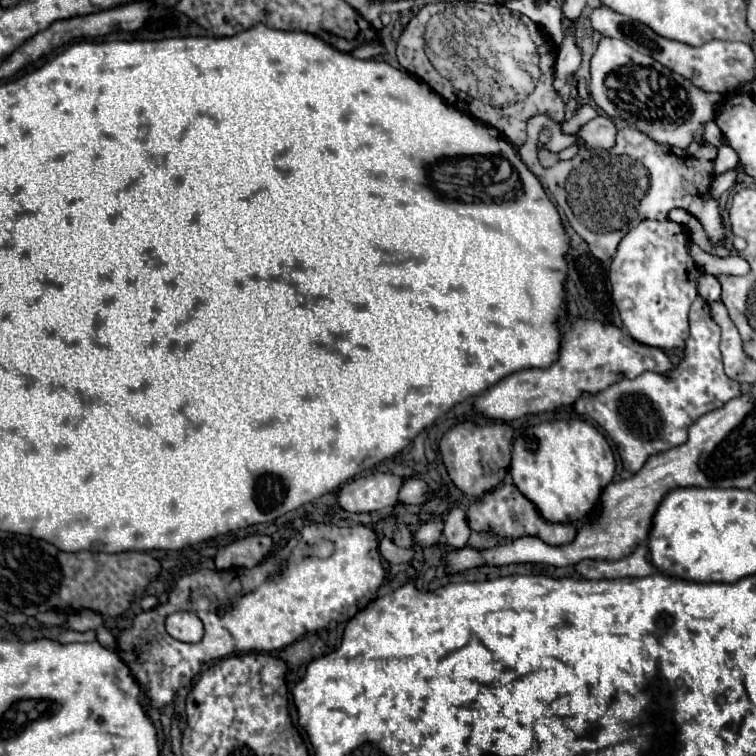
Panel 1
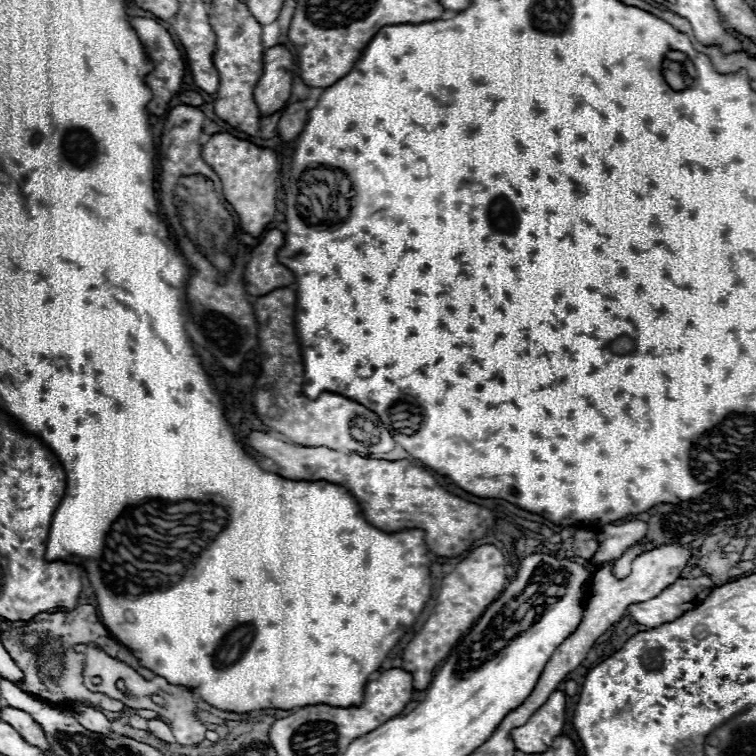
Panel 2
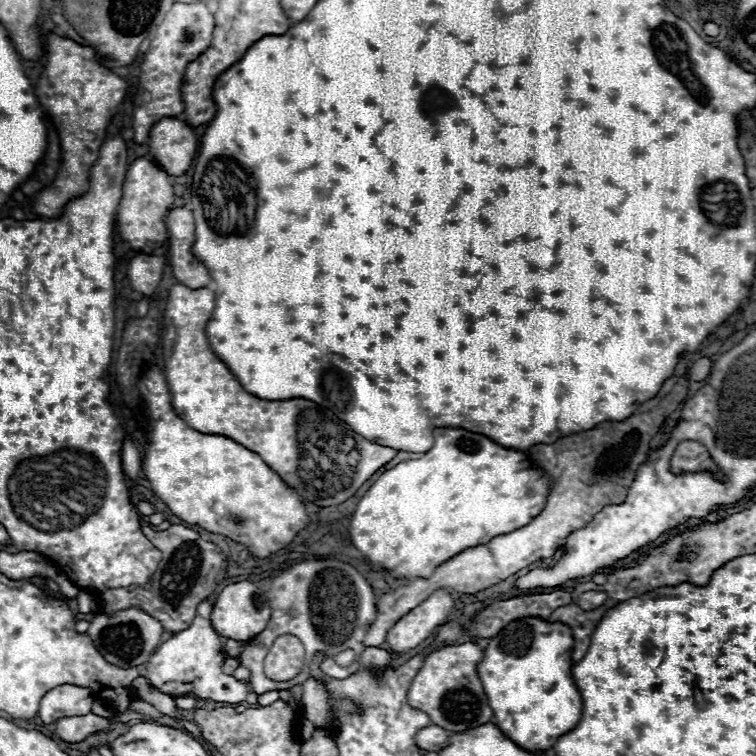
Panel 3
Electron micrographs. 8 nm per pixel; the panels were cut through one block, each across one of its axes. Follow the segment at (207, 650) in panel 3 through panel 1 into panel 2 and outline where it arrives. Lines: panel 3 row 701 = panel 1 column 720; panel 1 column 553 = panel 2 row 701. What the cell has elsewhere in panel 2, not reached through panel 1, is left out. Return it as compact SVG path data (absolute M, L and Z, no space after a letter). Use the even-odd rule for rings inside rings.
M156 676L156 678L150 680L150 682L146 682L144 678L138 678L138 682L134 682L134 686L130 686L128 692L132 692L136 698L124 698L124 694L120 694L118 690L106 690L106 696L114 698L114 700L120 700L120 702L126 704L128 708L134 708L134 710L146 708L146 710L154 710L154 712L158 712L158 714L170 718L170 720L172 720L174 738L176 738L178 744L184 744L184 746L196 746L198 742L204 740L206 728L202 726L202 722L194 720L194 716L192 716L192 712L196 710L196 696L194 696L192 692L188 692L188 690L184 690L184 688L180 688L180 686L172 686L172 684L168 684L164 678L160 678L160 676ZM150 694L160 694L160 696L166 700L166 708L154 704L154 702L148 698Z

